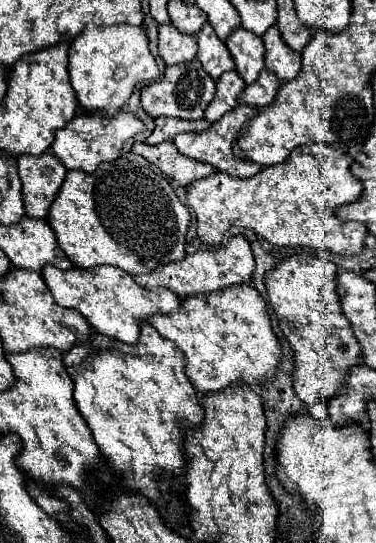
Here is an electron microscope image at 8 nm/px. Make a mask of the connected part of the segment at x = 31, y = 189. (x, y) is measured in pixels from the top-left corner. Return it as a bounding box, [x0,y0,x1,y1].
[17,153,67,219]

